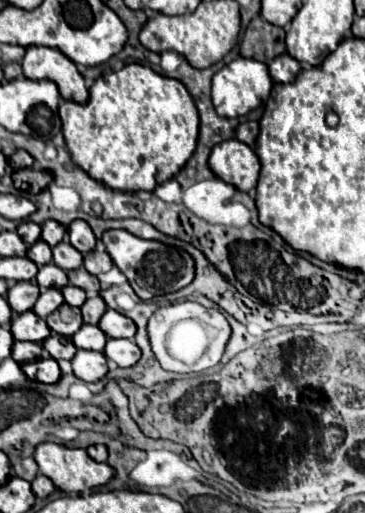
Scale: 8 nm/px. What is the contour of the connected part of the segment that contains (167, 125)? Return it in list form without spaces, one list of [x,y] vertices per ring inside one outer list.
[[[128,64],[118,72],[100,76],[92,84],[86,104],[62,102],[58,112],[62,118],[62,134],[66,136],[66,146],[74,162],[94,180],[112,190],[152,192],[158,184],[174,178],[182,170],[198,140],[198,110],[194,108],[194,100],[186,86],[174,78],[156,74],[152,68],[142,64]]]

